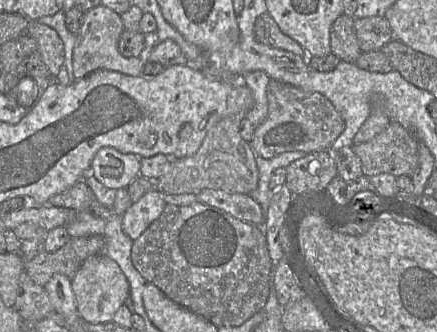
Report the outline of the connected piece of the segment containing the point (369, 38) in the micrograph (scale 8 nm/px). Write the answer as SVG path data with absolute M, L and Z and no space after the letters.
M384 17L355 19L354 28L362 52L380 50L393 40L390 26Z

